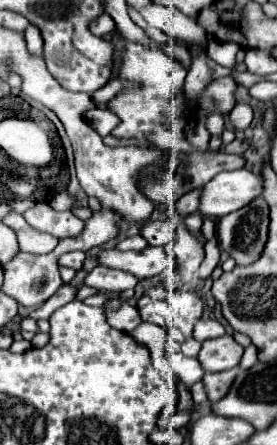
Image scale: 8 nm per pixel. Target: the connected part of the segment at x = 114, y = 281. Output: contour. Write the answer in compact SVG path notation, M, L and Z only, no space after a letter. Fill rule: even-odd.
M94 267L86 277L84 285L98 289L100 293L106 295L118 295L130 287L136 287L138 279L132 277L130 273L118 271L118 269L104 269L104 267Z

